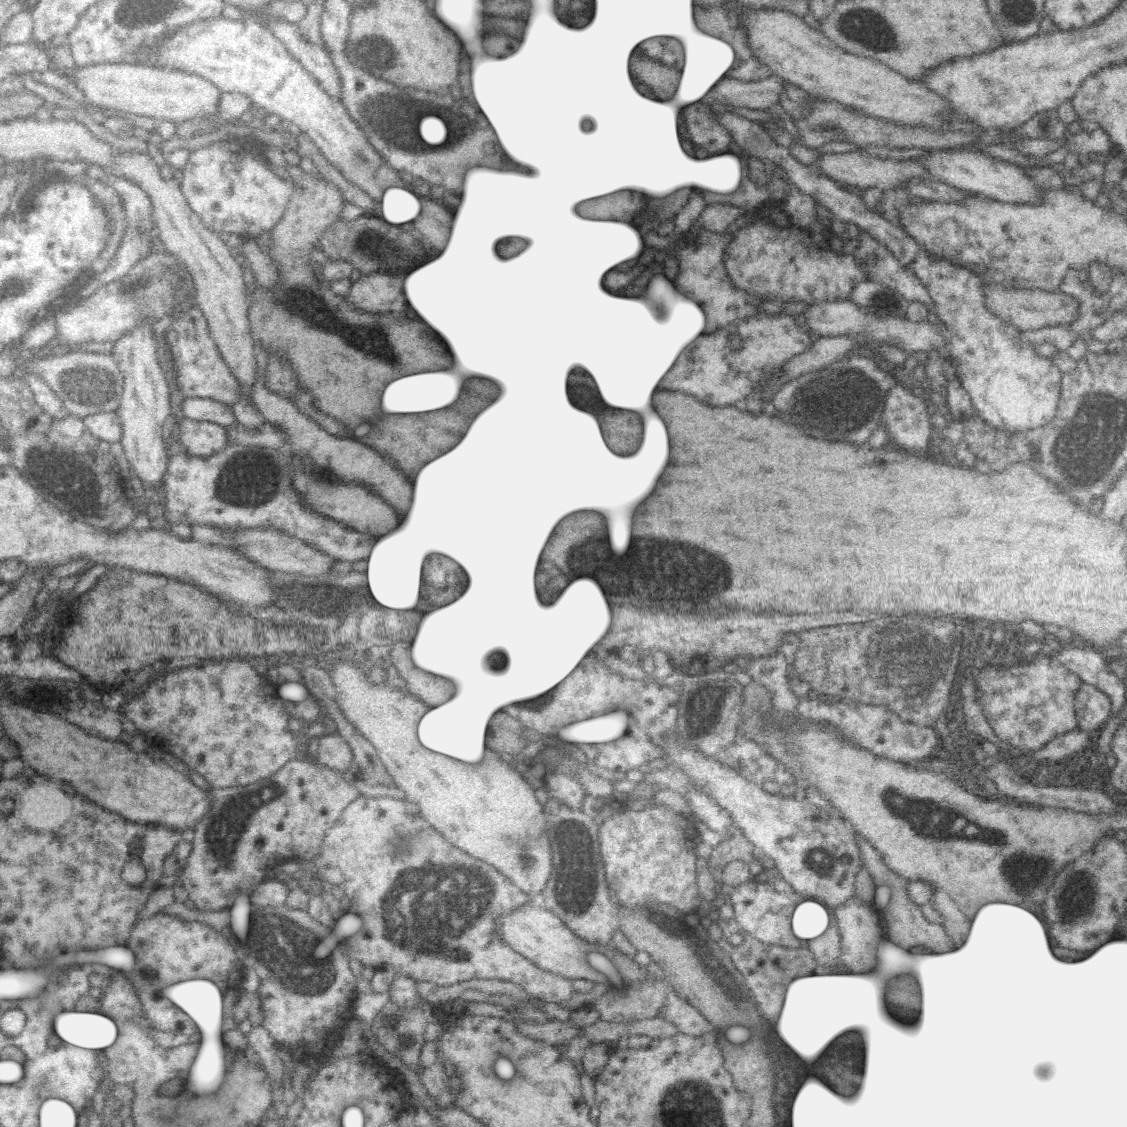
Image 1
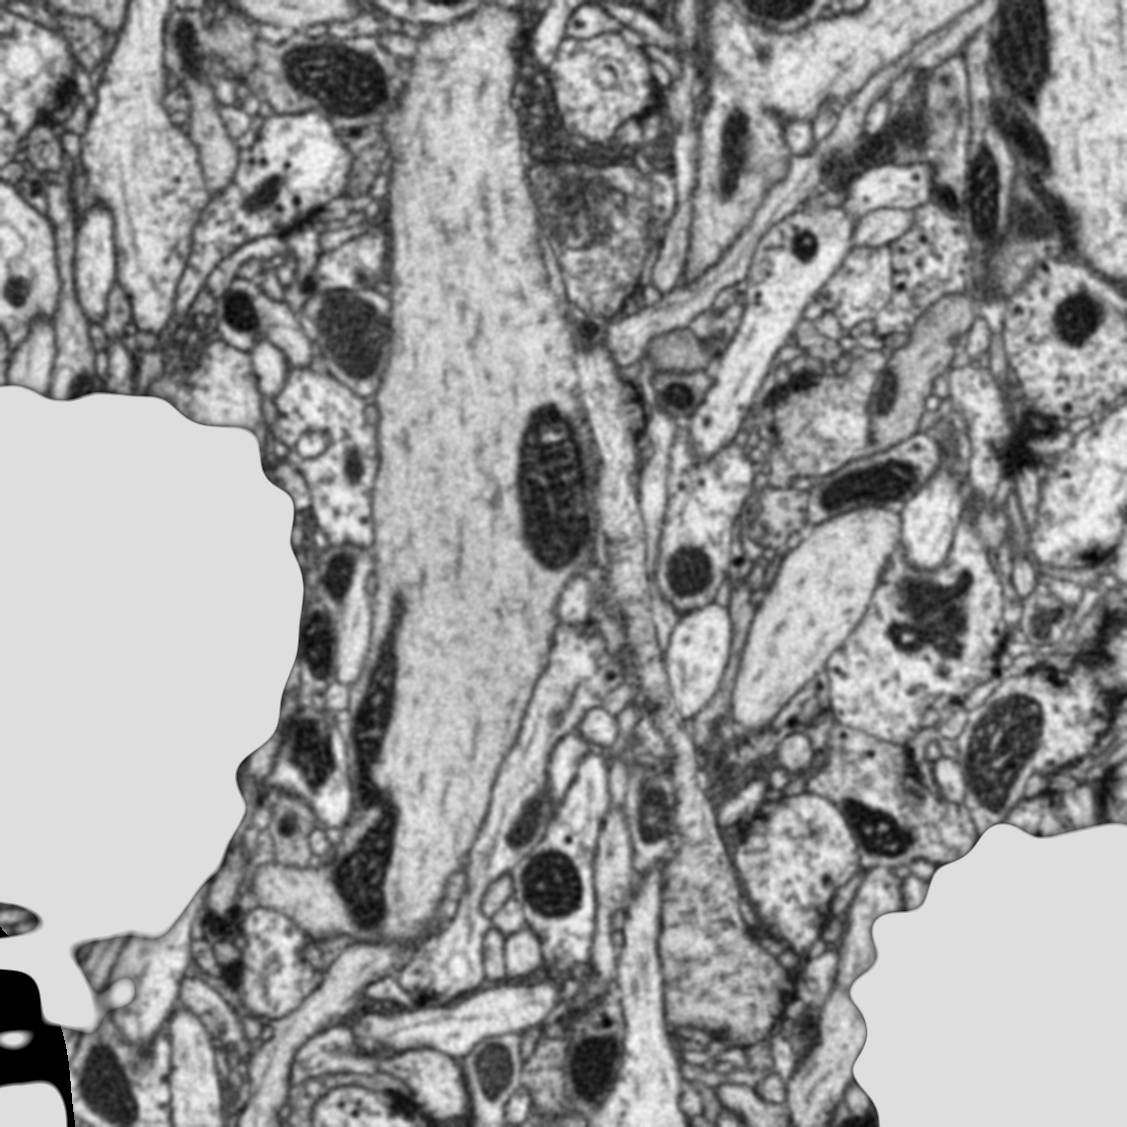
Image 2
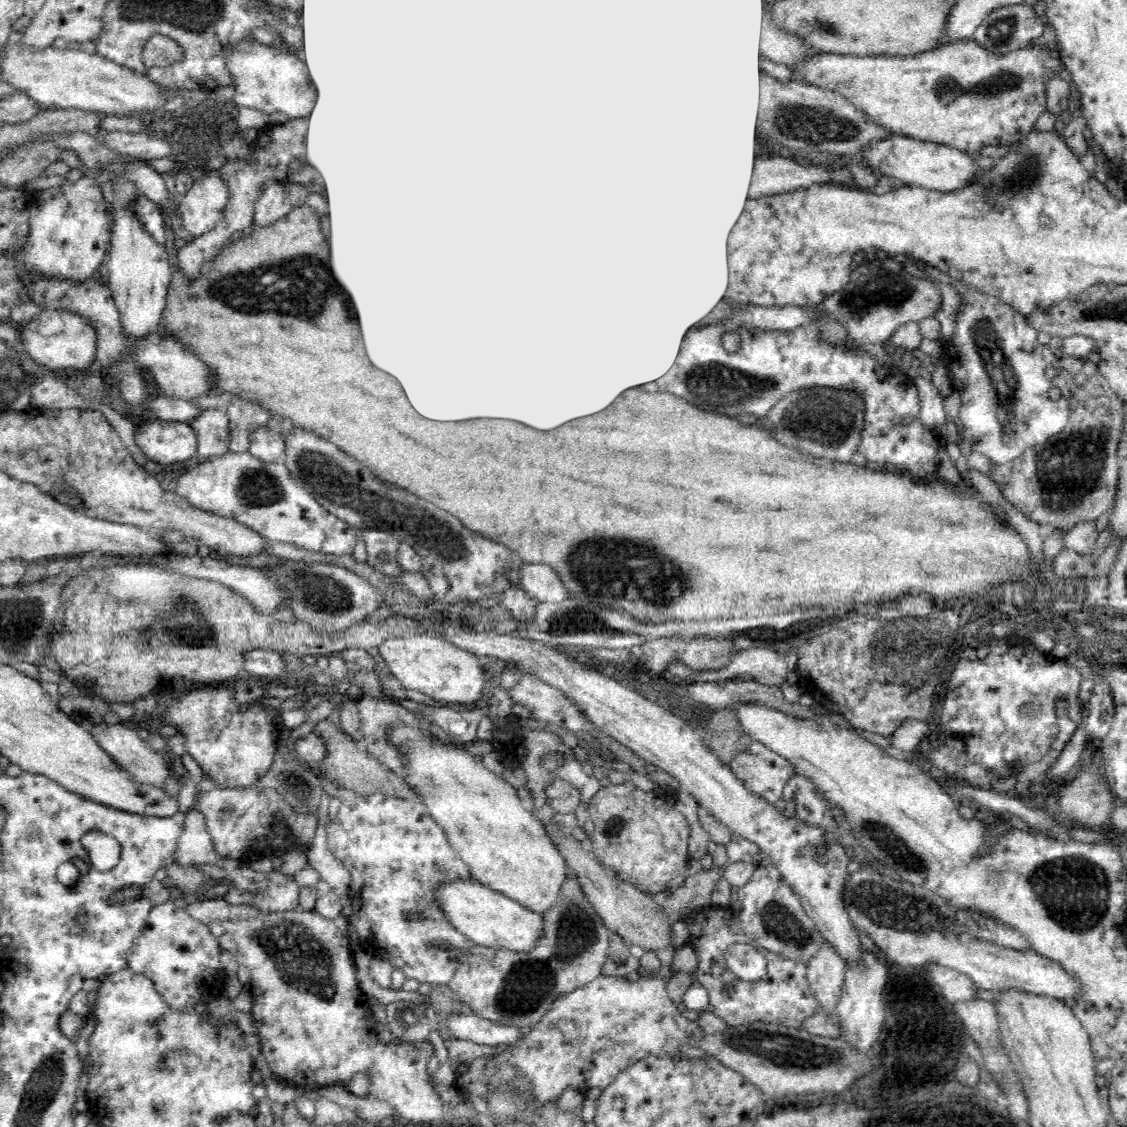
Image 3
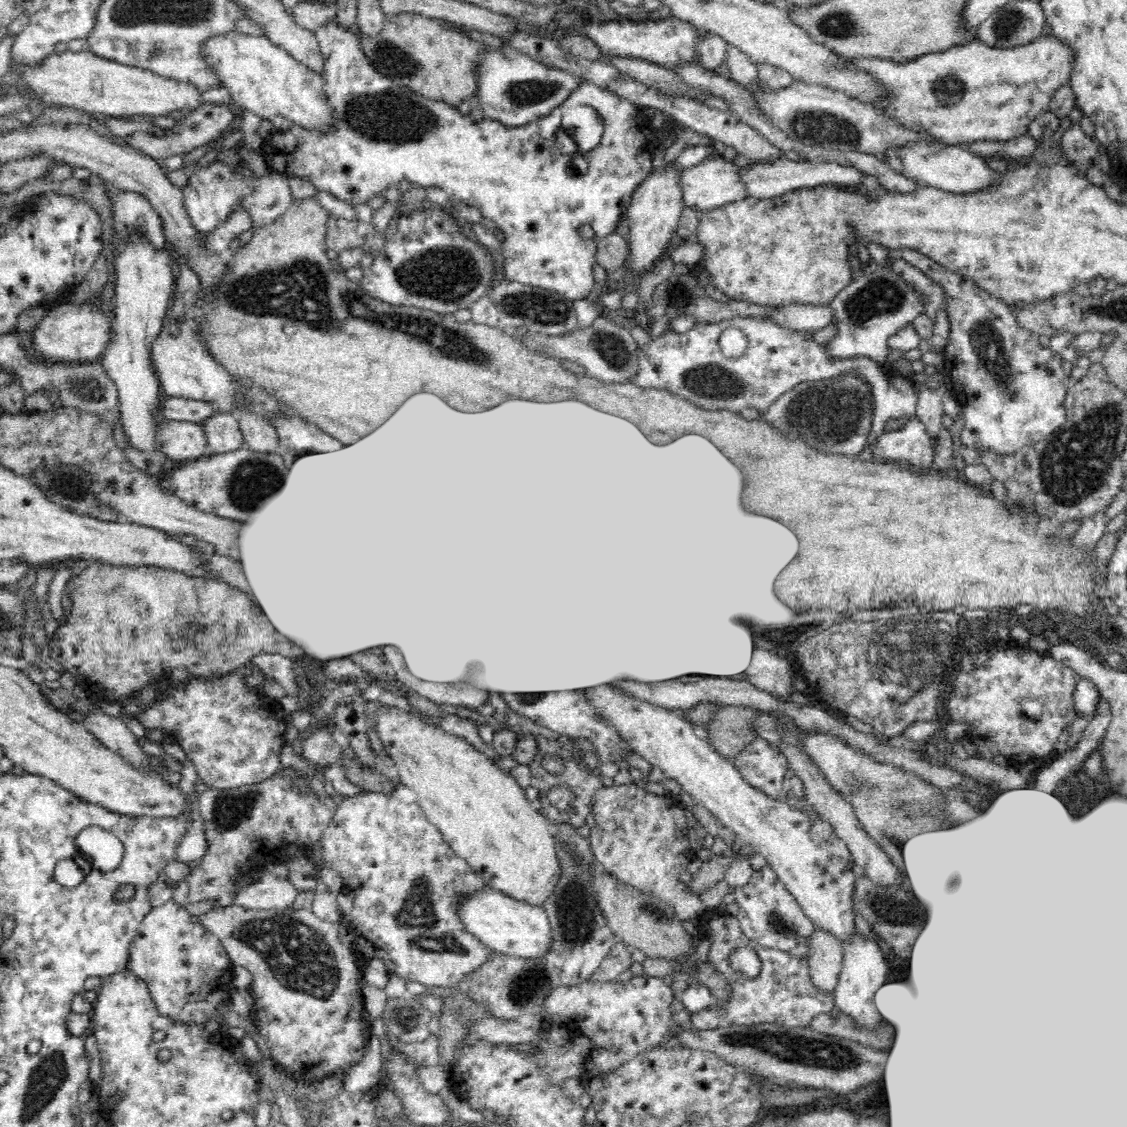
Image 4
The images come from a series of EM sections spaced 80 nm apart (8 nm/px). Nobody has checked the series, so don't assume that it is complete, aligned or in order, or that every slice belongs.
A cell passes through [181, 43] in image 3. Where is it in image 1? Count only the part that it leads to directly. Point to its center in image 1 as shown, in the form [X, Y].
[150, 1]

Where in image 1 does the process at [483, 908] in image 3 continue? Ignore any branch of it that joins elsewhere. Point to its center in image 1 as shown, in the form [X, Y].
[537, 934]

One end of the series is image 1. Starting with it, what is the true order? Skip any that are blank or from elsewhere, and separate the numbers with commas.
1, 2, 4, 3

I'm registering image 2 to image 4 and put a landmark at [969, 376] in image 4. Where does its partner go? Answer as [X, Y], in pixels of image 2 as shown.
[293, 208]

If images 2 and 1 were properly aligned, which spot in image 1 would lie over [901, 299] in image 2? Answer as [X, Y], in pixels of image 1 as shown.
[749, 950]

